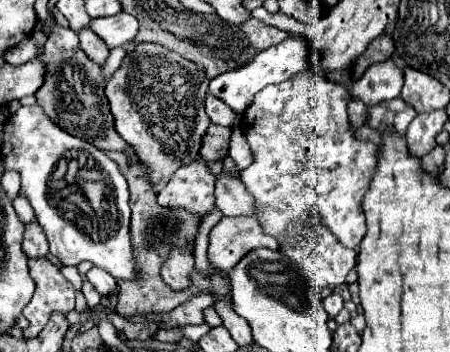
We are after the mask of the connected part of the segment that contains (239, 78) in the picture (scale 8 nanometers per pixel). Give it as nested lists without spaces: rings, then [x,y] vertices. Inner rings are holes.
[[[289,35],[285,41],[281,41],[279,45],[273,45],[265,51],[261,51],[255,59],[251,59],[251,63],[239,67],[239,69],[233,69],[233,71],[227,71],[223,75],[217,75],[215,79],[211,79],[209,83],[209,91],[213,95],[217,95],[221,101],[225,101],[231,109],[235,109],[237,113],[243,113],[251,103],[253,103],[253,97],[267,85],[273,85],[273,83],[283,83],[285,79],[289,79],[291,75],[295,73],[301,73],[301,71],[307,71],[311,69],[313,65],[313,47],[309,43],[307,37],[303,35]]]

